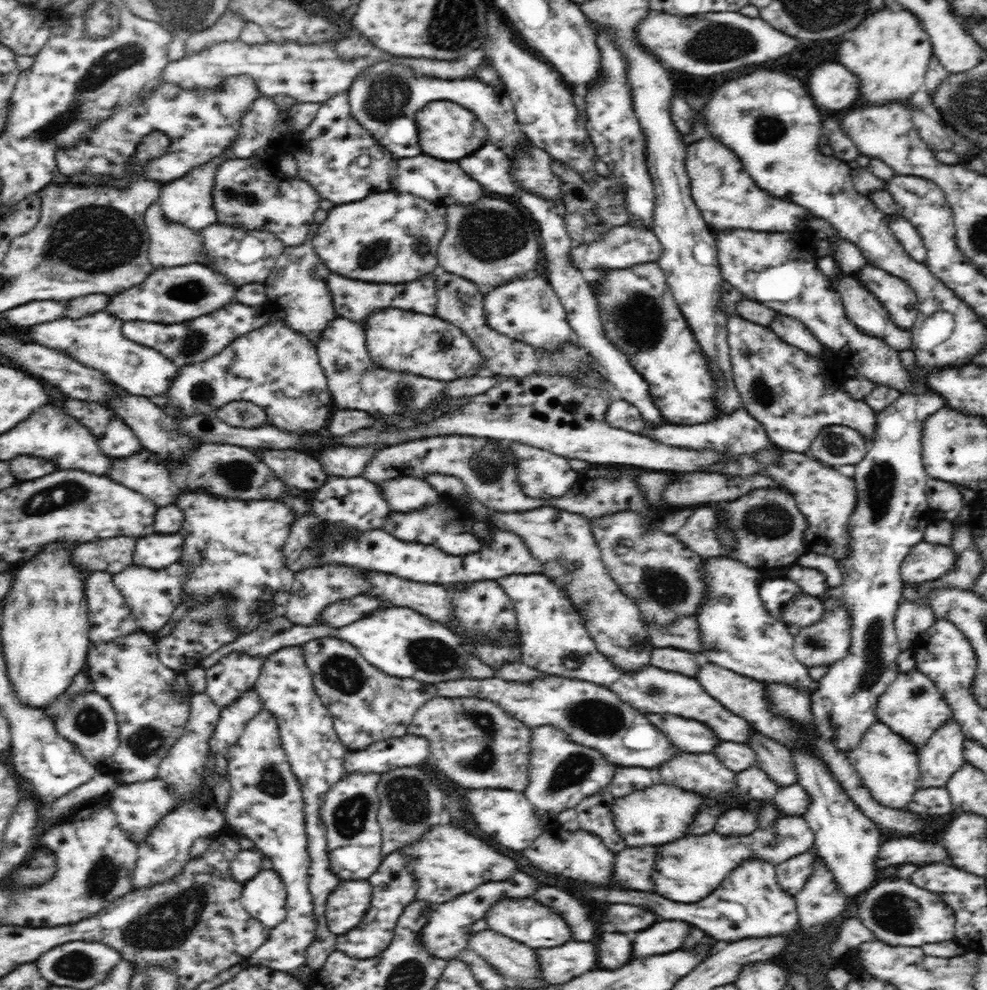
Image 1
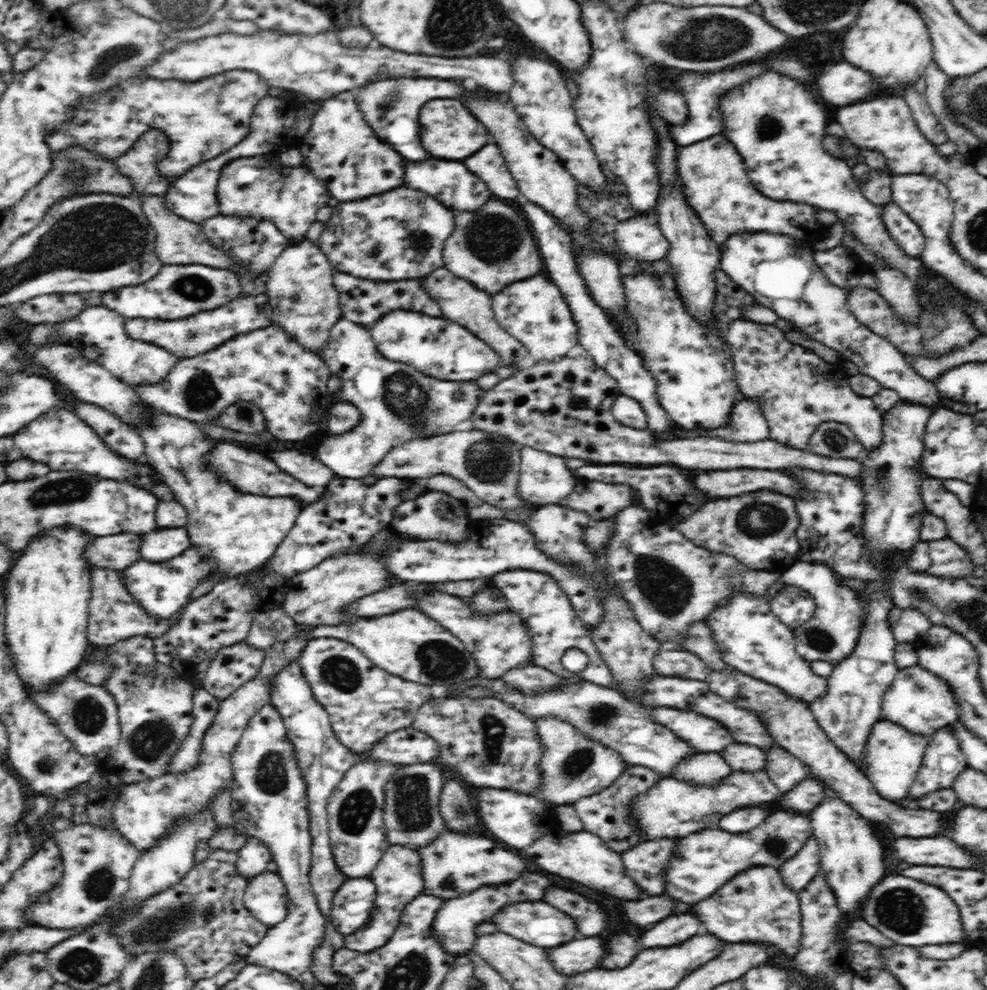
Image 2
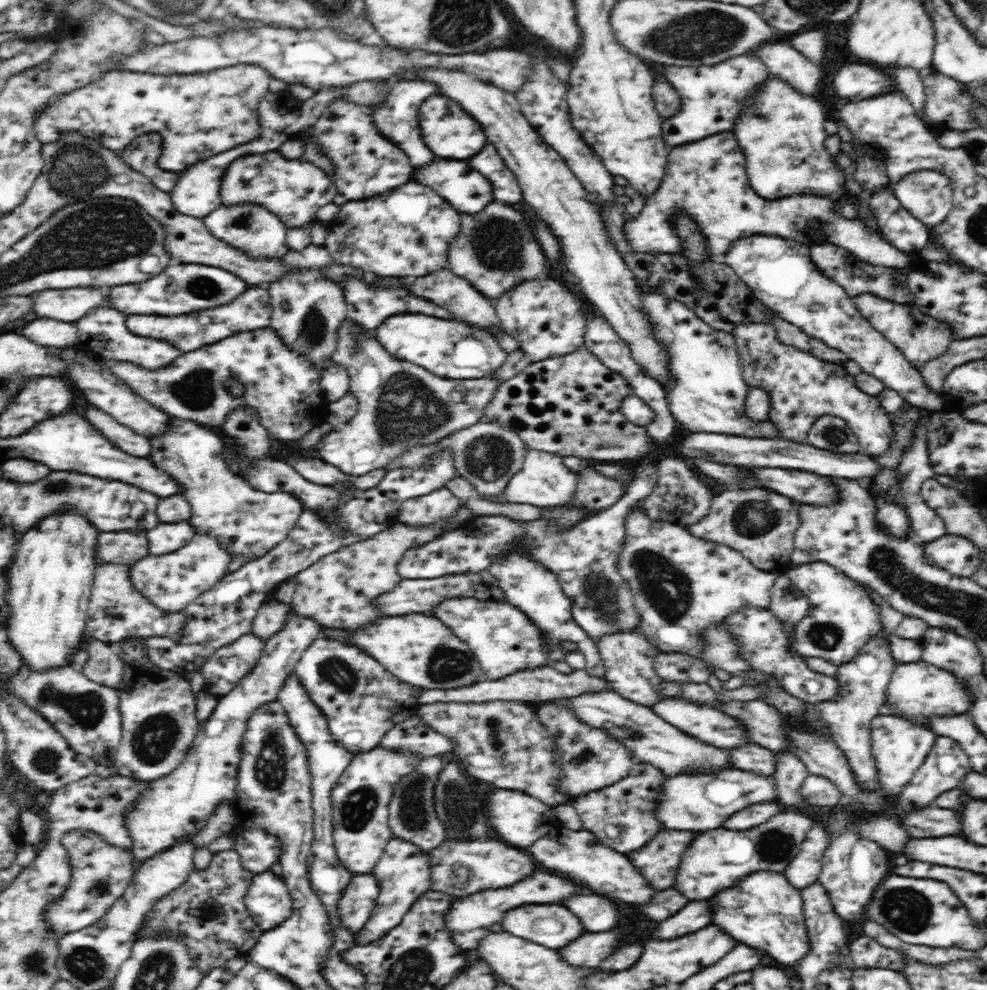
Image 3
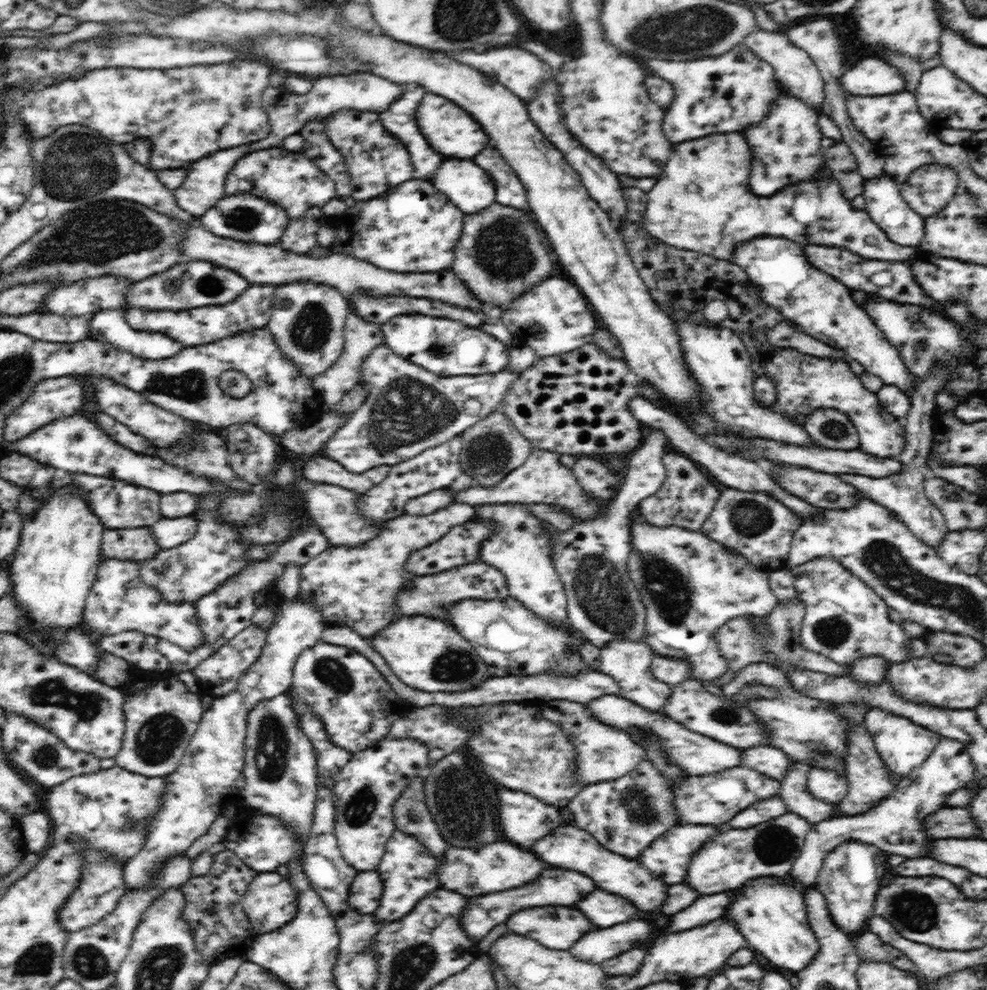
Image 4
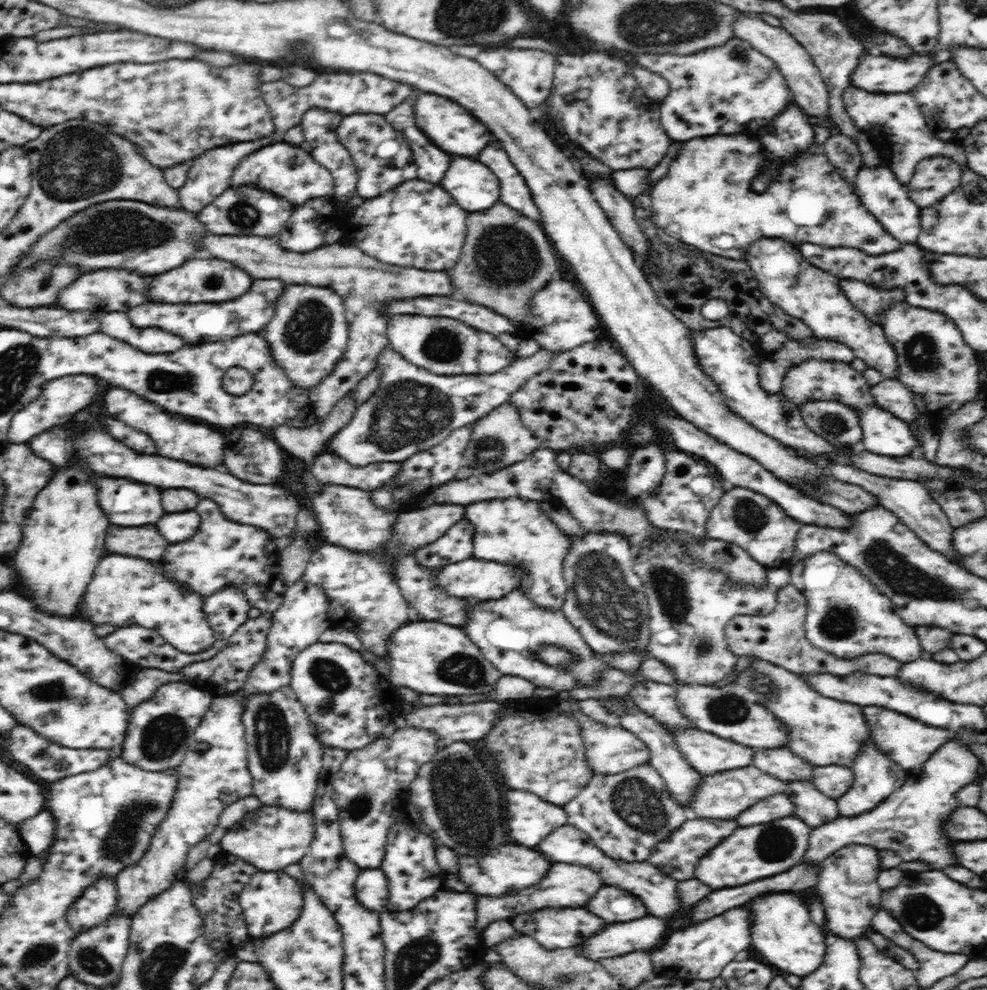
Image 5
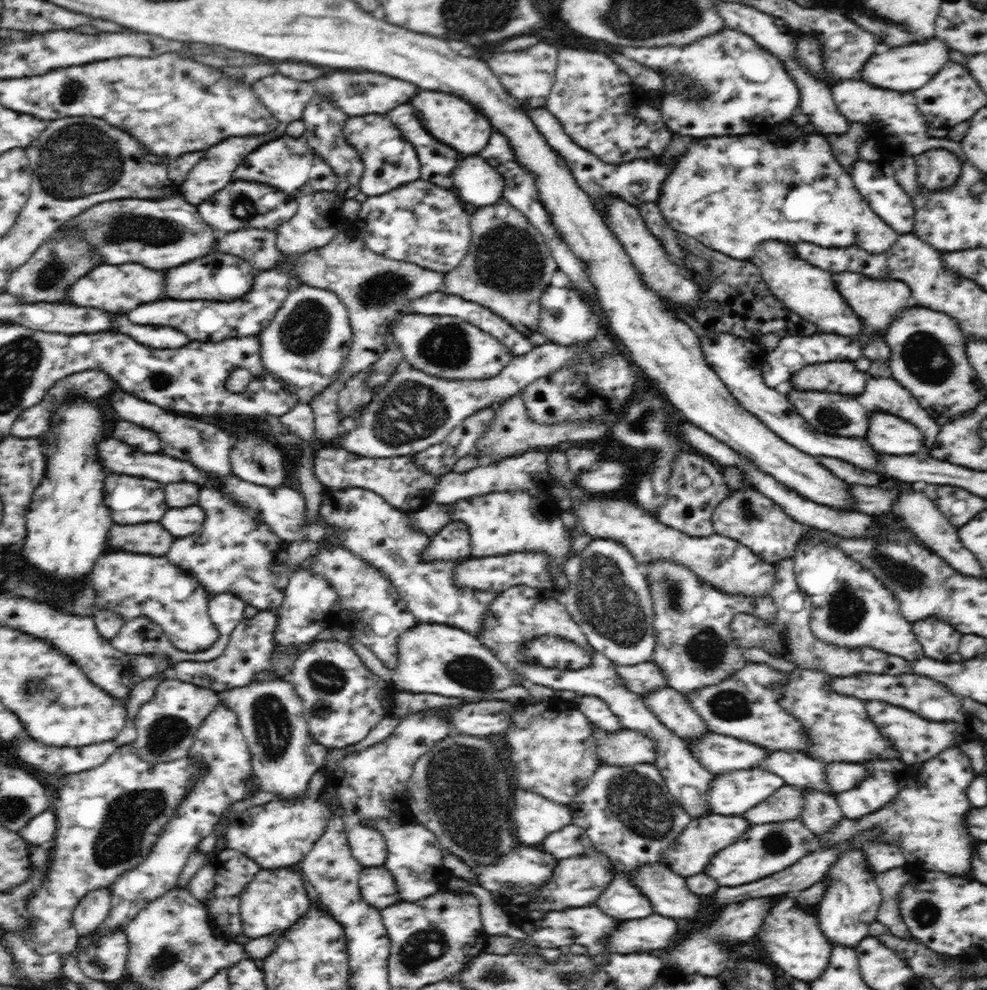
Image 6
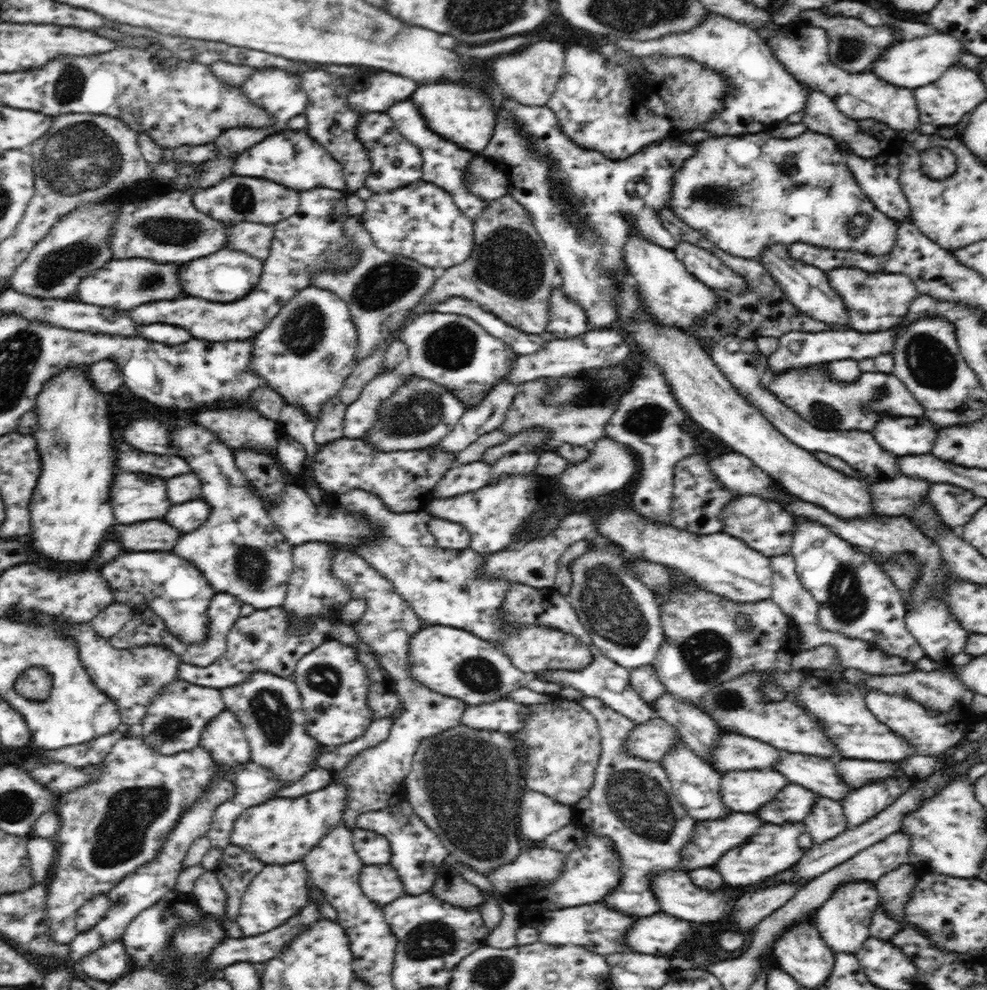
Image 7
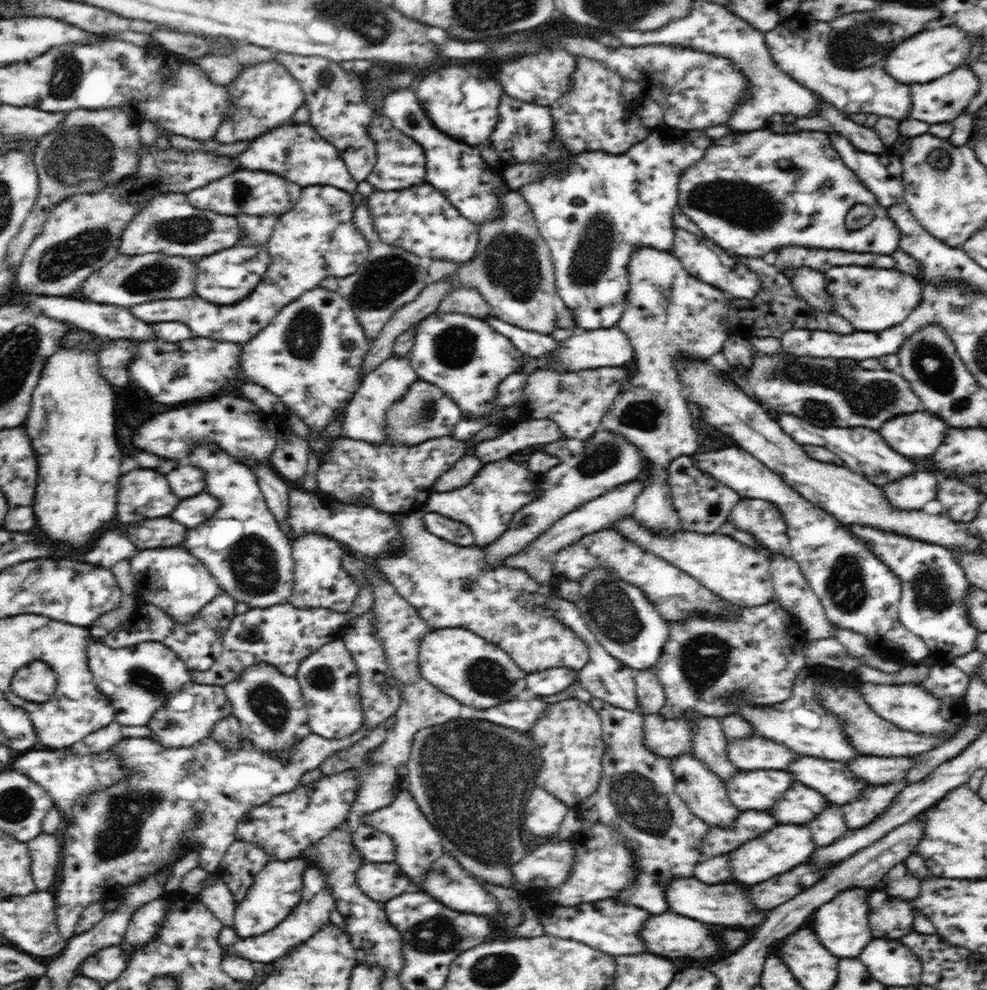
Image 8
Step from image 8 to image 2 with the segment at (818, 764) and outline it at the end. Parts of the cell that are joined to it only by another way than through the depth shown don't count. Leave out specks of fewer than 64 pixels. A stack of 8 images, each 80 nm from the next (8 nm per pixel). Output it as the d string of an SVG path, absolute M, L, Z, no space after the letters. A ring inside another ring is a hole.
M732 743L719 752L734 771L764 771L767 754L750 744Z

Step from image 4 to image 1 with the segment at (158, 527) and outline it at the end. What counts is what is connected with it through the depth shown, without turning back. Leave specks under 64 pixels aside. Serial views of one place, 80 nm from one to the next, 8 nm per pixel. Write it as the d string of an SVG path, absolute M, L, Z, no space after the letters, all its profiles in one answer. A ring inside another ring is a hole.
M179 532L150 534L146 538L136 540L136 550L133 552L134 564L150 570L162 570L181 558L183 548L184 539Z

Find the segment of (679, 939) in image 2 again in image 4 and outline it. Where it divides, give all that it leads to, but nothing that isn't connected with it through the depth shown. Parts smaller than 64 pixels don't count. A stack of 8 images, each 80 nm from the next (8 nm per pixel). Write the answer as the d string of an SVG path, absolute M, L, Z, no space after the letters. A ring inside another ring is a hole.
M732 892L700 896L698 900L694 900L692 906L688 906L686 910L672 916L672 922L668 924L668 932L684 932L684 930L708 924L708 922L724 916L732 896L734 896Z

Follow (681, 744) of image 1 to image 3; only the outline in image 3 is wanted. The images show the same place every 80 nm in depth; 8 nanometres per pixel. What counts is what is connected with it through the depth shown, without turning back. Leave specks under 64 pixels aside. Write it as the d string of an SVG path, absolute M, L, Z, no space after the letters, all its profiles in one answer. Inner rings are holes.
M666 698L659 703L653 704L651 709L662 720L673 724L678 730L685 732L688 736L697 738L700 742L705 742L716 748L738 748L747 745L749 740L747 734L737 718L728 716L721 708L709 706L709 704L694 704L685 698Z

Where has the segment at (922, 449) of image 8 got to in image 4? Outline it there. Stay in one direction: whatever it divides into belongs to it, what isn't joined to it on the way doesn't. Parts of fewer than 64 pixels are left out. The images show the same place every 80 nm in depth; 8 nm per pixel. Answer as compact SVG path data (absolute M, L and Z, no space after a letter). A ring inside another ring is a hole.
M750 331L738 334L743 345L751 354L751 369L756 379L762 374L771 376L776 385L776 409L786 419L794 419L804 425L807 417L819 409L836 409L846 415L858 431L859 450L870 455L895 459L906 446L905 432L893 415L878 401L876 394L862 385L859 375L850 371L846 360L821 359L796 349L778 348L766 339L766 331Z

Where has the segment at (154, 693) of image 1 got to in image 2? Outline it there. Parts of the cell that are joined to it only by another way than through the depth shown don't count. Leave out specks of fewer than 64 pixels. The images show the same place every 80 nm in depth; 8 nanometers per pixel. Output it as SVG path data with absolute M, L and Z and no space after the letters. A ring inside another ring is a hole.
M131 636L105 650L112 669L101 687L115 698L121 726L121 739L112 753L112 771L126 785L164 775L172 755L190 732L196 687L182 680L178 671L158 663L150 637Z

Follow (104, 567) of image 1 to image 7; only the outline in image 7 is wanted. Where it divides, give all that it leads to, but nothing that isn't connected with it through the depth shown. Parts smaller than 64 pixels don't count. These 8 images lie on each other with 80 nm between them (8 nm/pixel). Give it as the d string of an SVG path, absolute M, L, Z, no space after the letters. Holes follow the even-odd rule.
M148 520L142 524L118 524L114 526L114 538L128 551L168 552L182 536L181 532L168 528L164 520Z

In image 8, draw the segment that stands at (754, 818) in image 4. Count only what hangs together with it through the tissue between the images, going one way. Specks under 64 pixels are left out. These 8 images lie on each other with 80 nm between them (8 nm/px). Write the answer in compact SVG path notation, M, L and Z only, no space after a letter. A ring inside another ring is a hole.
M794 781L788 792L768 807L767 812L782 824L806 825L829 805L828 802L821 792Z

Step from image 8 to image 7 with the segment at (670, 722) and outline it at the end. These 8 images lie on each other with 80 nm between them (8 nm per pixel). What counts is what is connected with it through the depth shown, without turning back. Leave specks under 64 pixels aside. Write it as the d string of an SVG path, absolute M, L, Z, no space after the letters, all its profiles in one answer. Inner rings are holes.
M657 716L646 724L636 725L623 749L636 758L660 761L678 741L682 740L676 728Z

